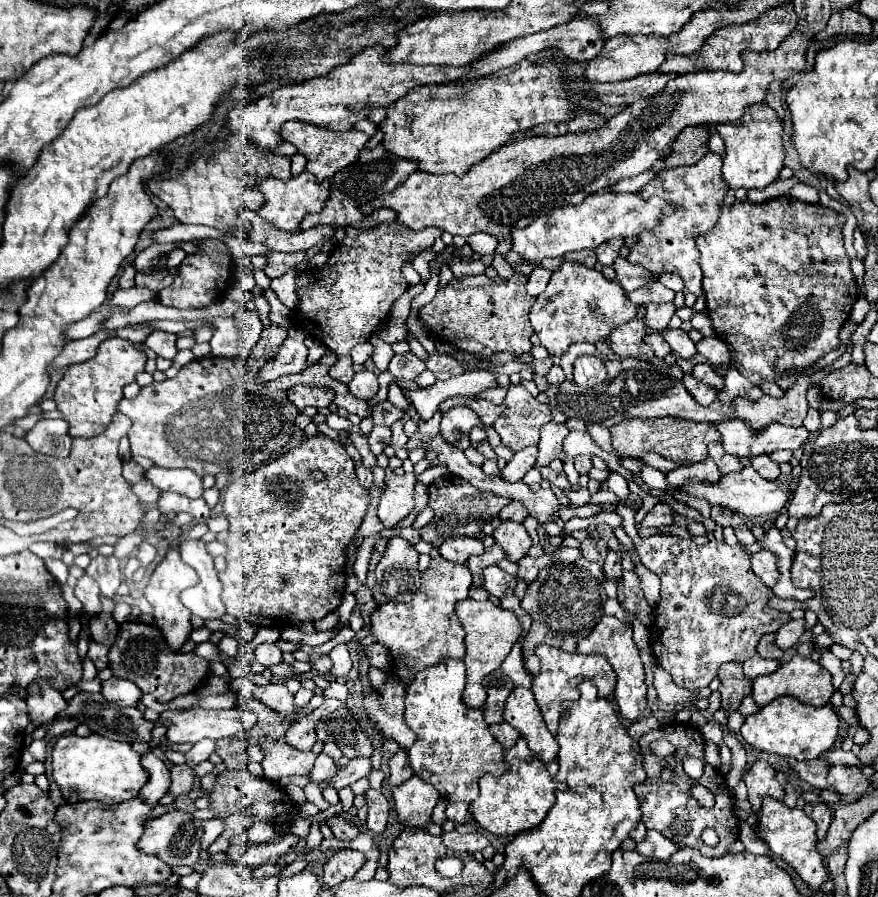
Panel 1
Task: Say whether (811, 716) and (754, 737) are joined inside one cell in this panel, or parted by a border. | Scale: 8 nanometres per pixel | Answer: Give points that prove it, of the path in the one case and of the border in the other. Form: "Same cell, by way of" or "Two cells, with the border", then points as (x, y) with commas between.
Same cell, by way of (765, 736), (754, 729), (752, 736)

